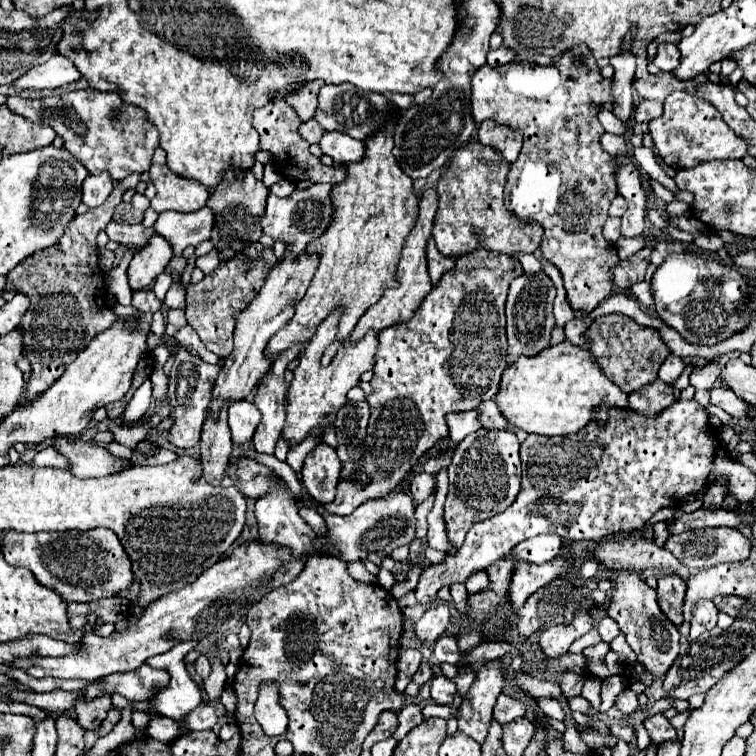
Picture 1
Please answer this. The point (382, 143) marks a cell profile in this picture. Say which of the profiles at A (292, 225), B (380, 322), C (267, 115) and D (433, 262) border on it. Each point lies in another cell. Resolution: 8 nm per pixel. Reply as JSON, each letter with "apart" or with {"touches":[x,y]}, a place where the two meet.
{"A":{"touches":[328,224]},"B":{"touches":[394,270]},"C":{"touches":[346,176]},"D":"apart"}

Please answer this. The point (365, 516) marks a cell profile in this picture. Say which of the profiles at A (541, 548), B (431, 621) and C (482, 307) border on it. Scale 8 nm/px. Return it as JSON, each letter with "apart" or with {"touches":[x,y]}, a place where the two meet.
{"A":"apart","B":"apart","C":{"touches":[357,507]}}

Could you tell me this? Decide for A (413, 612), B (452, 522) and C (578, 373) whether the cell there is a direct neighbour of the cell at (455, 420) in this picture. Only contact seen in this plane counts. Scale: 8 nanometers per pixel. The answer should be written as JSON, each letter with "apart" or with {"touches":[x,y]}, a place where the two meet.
{"A":"apart","B":{"touches":[470,434]},"C":"apart"}

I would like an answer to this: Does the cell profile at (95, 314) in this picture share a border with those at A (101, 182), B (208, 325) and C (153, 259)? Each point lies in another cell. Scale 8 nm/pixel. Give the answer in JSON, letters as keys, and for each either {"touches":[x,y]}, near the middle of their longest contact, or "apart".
{"A":{"touches":[105,199]},"B":"apart","C":"apart"}

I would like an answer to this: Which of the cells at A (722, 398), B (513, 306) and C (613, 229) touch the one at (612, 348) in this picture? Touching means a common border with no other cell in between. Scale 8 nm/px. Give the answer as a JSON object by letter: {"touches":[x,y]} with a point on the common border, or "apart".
{"A":"apart","B":"apart","C":"apart"}

